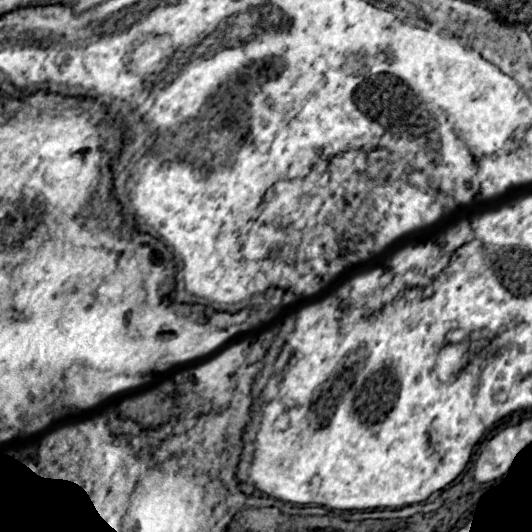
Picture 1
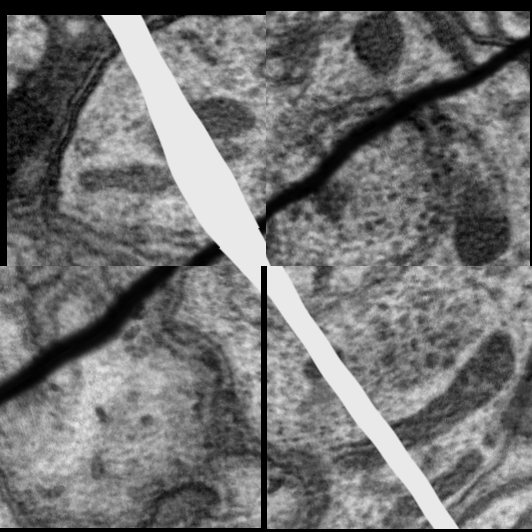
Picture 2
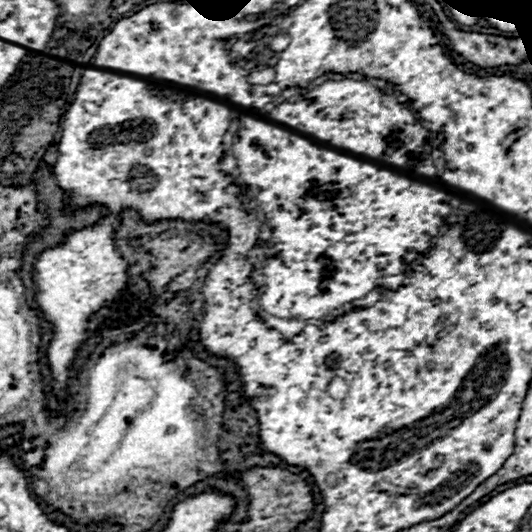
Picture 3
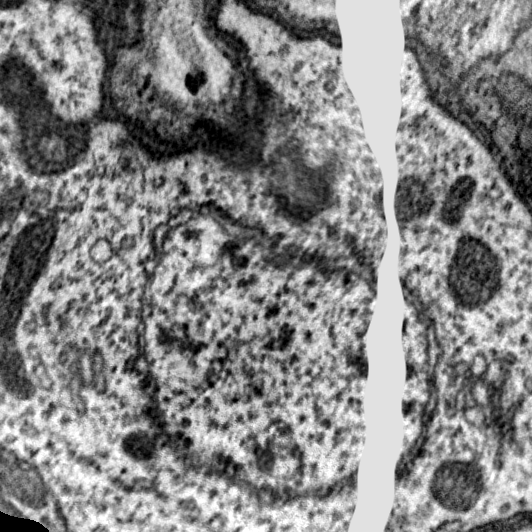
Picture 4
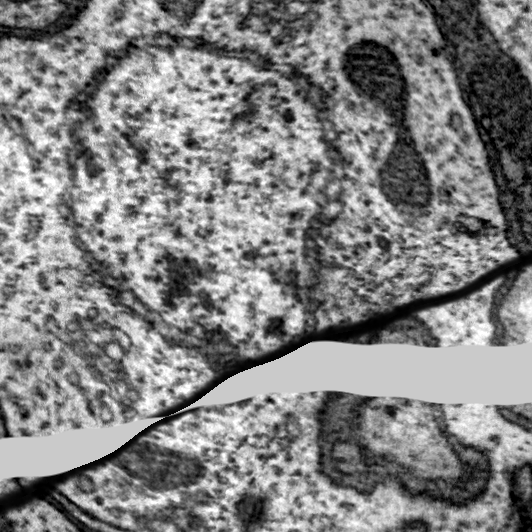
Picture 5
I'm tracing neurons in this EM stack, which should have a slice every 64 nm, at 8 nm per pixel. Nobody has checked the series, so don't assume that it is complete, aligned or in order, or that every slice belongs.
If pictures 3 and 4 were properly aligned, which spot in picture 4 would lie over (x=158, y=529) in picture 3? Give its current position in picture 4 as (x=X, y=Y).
(x=86, y=29)

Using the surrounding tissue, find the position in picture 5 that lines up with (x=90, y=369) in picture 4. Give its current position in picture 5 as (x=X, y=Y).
(x=104, y=330)

